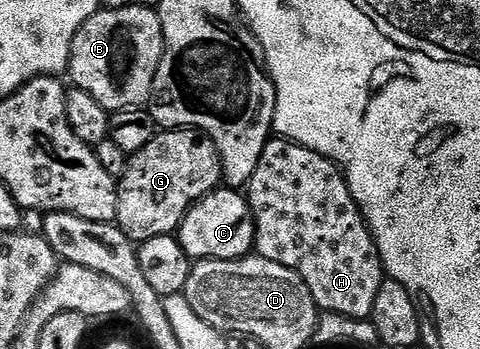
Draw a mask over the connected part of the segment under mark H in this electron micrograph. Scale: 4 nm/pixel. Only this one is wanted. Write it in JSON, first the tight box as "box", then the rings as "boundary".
{"box":[245,137,385,319],"boundary":[[[272,137],[268,139],[265,149],[261,153],[261,161],[257,161],[257,169],[247,183],[245,194],[247,196],[247,203],[251,207],[251,212],[255,218],[254,250],[262,259],[268,259],[277,265],[285,265],[297,272],[305,281],[305,285],[309,285],[309,293],[313,293],[313,301],[318,305],[320,312],[326,313],[332,311],[338,315],[353,317],[354,319],[366,319],[370,316],[373,309],[373,301],[377,301],[377,289],[381,289],[385,278],[383,262],[379,256],[375,238],[371,236],[371,230],[367,228],[367,222],[363,219],[363,215],[355,203],[355,198],[351,196],[347,178],[343,175],[340,168],[336,167],[331,160],[326,159],[321,153],[317,153],[308,147],[303,147],[300,143],[293,143],[290,139],[282,137]]]}

